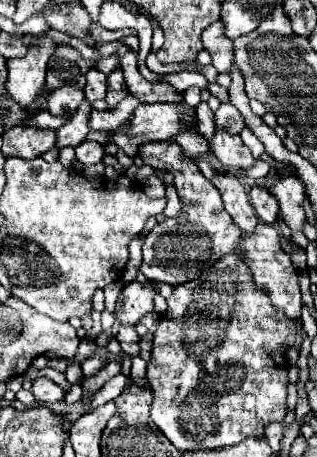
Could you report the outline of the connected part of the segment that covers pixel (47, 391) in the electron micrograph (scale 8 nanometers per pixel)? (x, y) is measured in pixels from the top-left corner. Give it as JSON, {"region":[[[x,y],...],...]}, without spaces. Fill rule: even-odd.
{"region":[[[49,378],[33,380],[31,392],[33,392],[37,402],[61,402],[65,398],[65,392],[55,382],[51,382]]]}

